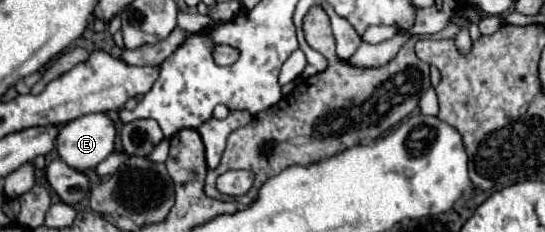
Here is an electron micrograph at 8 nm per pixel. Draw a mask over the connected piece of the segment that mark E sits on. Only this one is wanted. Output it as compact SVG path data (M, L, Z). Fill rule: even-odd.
M96 112L64 124L56 138L56 148L68 166L88 170L98 166L114 150L114 142L116 128L110 116Z

